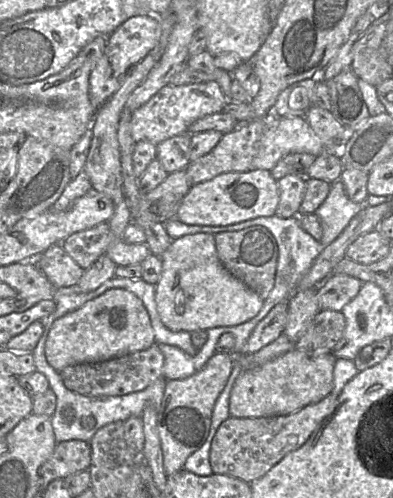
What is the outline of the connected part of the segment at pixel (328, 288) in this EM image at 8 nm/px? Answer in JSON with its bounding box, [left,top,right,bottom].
[317,275,363,311]

